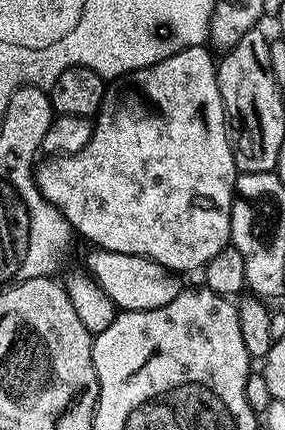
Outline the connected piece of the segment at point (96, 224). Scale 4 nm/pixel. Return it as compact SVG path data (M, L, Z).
M192 46L183 52L175 52L175 56L167 56L167 60L159 60L159 64L135 70L132 74L114 81L106 89L101 109L95 115L93 135L87 148L83 148L78 154L69 154L66 158L52 158L45 161L43 166L36 167L35 177L41 195L69 221L70 227L76 233L78 230L87 241L93 242L89 244L94 247L120 254L134 254L140 258L150 258L163 264L168 270L182 272L181 270L200 271L212 258L219 256L224 246L230 245L231 208L239 171L233 159L233 145L229 142L223 100L219 96L217 62L207 51L205 46Z

